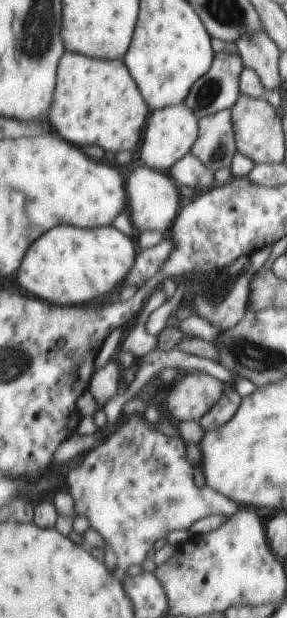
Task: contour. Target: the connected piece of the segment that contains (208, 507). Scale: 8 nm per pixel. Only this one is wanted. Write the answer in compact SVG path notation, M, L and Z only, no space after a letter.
M127 416L123 420L119 420L117 428L105 438L103 437L103 442L101 444L97 443L91 450L85 452L83 460L81 460L81 465L77 468L71 468L65 475L65 488L69 491L71 498L74 502L74 512L76 516L83 516L86 518L91 526L95 529L95 532L103 538L105 543L104 548L104 561L108 566L108 570L117 580L122 580L126 576L127 567L131 564L141 564L143 560L147 557L148 550L153 548L153 544L163 538L169 531L172 530L187 530L195 520L203 518L209 514L221 514L221 516L226 516L228 519L232 514L235 514L239 510L239 503L233 502L231 499L227 500L226 496L221 496L217 491L211 490L207 485L205 486L195 486L193 482L193 470L194 467L190 463L189 459L186 457L186 445L179 437L168 437L155 430L151 430L141 418L137 416Z

